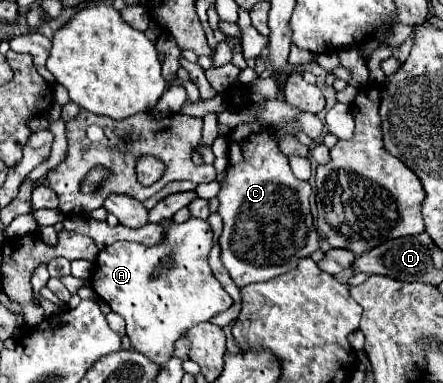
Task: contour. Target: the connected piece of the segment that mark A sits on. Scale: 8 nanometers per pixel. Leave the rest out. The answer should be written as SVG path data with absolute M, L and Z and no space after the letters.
M189 218L187 222L163 220L163 240L155 246L145 246L139 242L115 242L99 252L95 260L95 272L91 276L95 292L127 322L127 336L131 338L133 350L145 354L155 364L165 366L171 358L173 344L187 332L191 326L211 320L217 314L225 312L233 300L223 290L221 282L215 278L209 266L209 252L213 248L213 230L207 220Z

